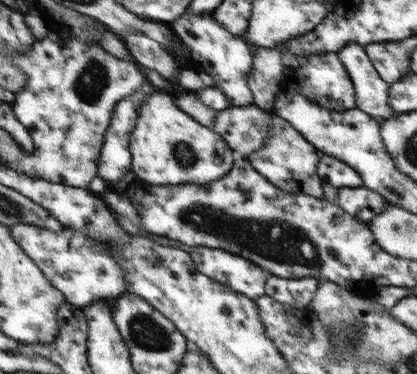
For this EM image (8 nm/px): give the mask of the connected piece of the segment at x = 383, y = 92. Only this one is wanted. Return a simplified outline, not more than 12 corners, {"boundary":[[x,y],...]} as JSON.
{"boundary":[[365,46],[337,54],[356,87],[356,109],[379,124],[396,118],[390,83],[380,78]]}

